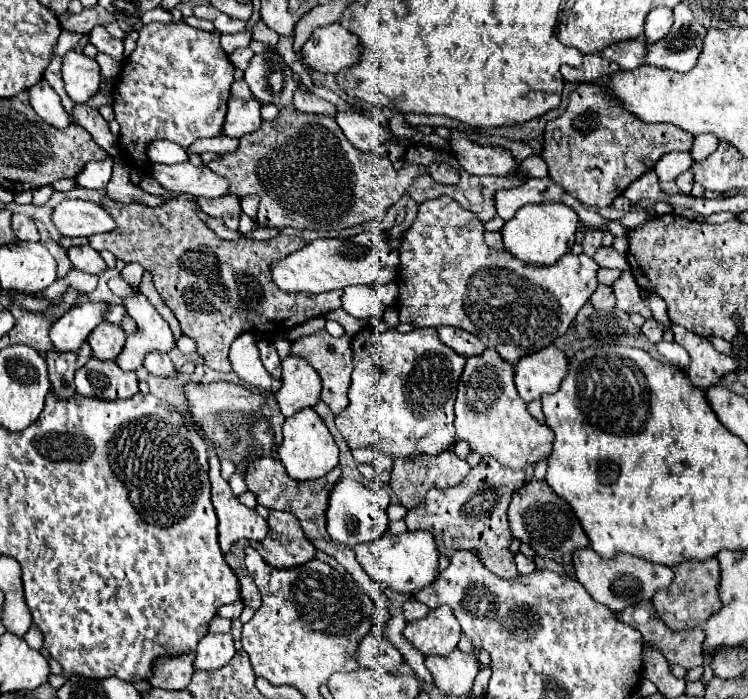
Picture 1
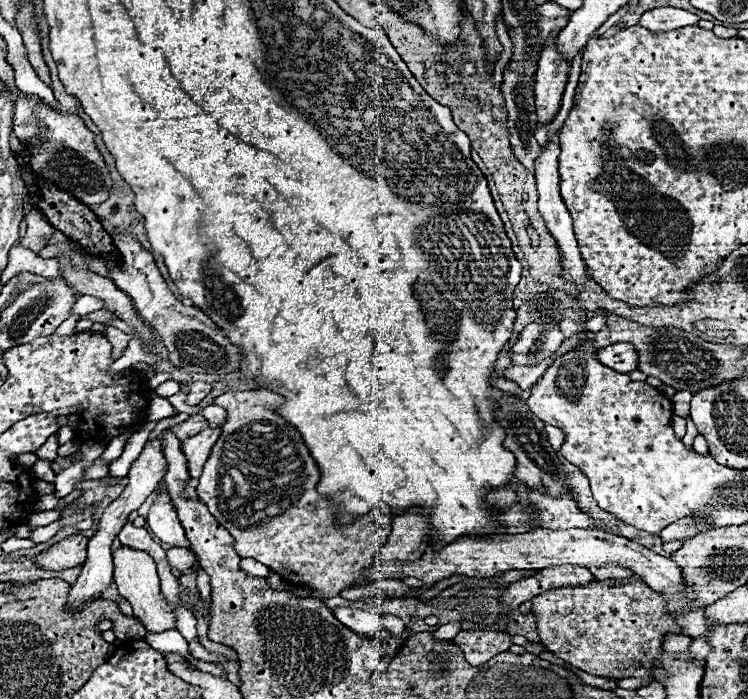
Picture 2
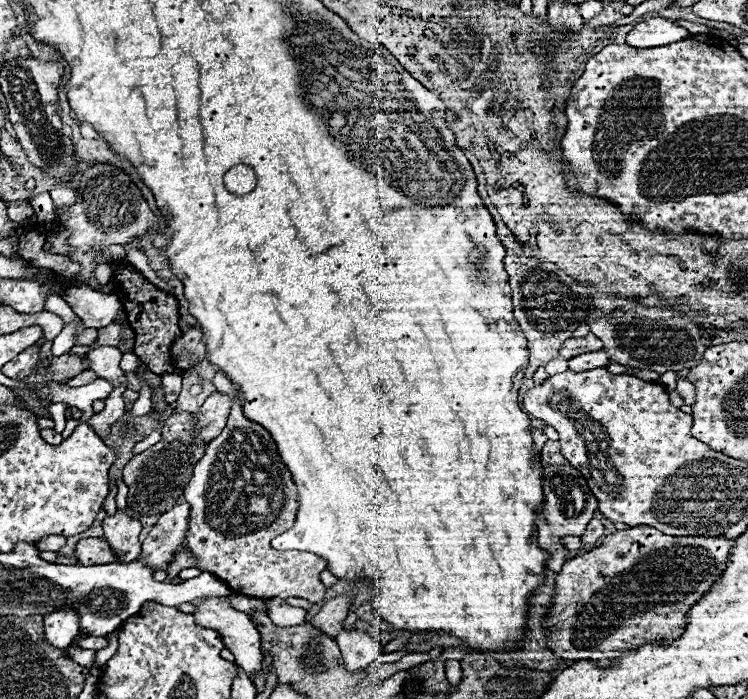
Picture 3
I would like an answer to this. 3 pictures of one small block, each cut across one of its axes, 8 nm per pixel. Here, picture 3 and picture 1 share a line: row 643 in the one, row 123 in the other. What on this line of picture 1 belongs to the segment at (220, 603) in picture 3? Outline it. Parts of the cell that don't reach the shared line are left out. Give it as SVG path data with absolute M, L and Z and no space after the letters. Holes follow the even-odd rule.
M230 98L228 102L228 114L222 126L222 134L230 138L240 138L248 132L254 132L260 128L262 118L260 118L260 104L256 100L238 100Z

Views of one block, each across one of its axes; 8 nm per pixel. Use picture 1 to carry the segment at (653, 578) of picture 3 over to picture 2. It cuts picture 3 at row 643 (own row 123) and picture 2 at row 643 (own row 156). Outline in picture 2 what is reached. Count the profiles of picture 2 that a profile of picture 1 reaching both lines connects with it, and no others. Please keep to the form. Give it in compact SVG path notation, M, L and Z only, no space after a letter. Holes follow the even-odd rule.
M594 580L588 586L568 586L554 592L544 592L532 598L532 610L538 620L540 642L568 664L602 678L652 678L652 668L662 652L662 638L666 632L682 634L676 628L664 600L658 592L650 590L644 582L630 582L622 586L610 586L610 580Z

